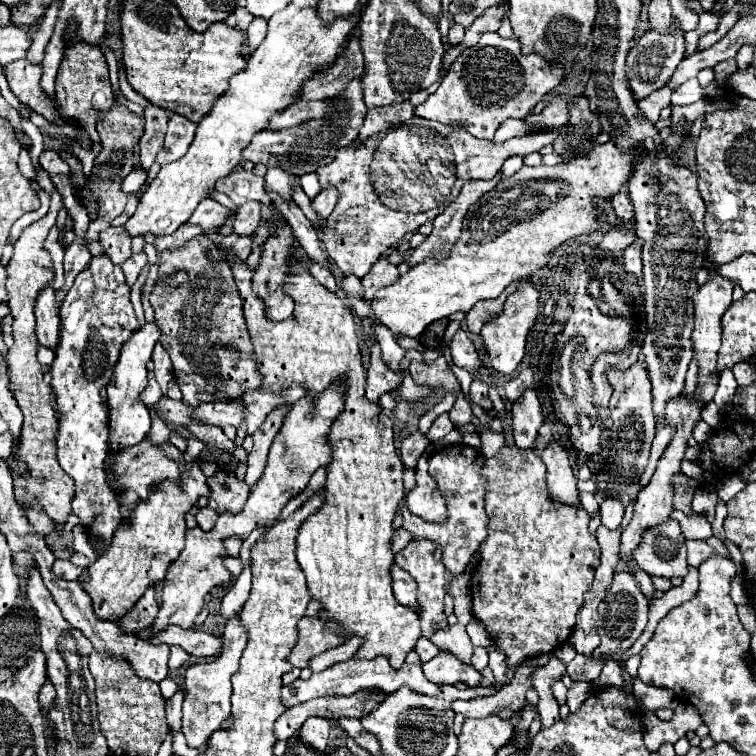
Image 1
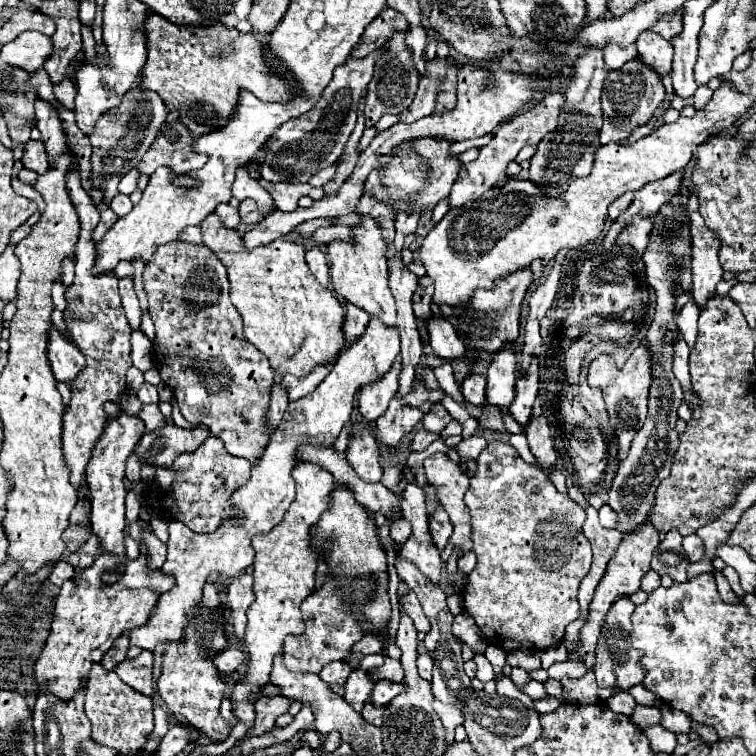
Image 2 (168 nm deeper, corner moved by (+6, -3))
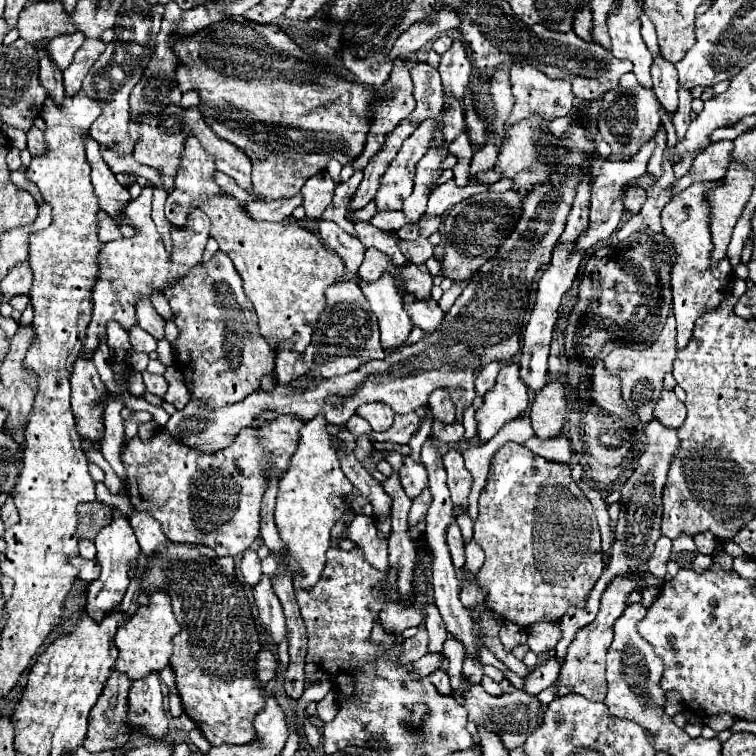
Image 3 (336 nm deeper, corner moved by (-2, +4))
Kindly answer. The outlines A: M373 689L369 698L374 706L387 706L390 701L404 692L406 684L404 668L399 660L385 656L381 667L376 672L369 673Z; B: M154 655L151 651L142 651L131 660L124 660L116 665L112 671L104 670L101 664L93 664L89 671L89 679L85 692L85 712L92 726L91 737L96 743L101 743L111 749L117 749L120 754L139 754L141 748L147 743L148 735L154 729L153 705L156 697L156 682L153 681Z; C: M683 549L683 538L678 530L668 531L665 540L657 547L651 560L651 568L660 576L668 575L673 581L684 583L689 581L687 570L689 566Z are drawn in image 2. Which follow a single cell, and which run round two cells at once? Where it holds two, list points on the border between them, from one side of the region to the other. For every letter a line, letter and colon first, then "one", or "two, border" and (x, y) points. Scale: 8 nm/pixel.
A: two, border (404, 680), (396, 682), (389, 678), (380, 678), (373, 682)
B: two, border (113, 669), (113, 672), (128, 685), (141, 694), (153, 698)
C: one

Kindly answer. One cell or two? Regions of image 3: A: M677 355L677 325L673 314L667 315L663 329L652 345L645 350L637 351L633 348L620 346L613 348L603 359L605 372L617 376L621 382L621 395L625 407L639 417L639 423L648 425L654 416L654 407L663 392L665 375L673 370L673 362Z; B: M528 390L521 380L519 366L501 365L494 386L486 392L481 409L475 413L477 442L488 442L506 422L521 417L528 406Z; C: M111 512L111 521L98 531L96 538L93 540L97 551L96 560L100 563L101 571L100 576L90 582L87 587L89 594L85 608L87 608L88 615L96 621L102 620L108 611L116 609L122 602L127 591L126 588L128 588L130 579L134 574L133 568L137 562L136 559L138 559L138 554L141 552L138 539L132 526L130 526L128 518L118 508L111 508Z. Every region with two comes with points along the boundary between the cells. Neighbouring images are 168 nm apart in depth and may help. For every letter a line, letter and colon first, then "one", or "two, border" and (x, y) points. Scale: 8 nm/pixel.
A: one
B: one
C: one

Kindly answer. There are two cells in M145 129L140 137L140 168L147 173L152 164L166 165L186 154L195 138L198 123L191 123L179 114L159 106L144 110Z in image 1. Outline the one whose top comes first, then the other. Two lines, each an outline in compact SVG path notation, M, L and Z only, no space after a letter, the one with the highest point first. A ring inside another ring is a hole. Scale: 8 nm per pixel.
M153 105L146 107L143 111L145 129L139 139L139 156L140 168L148 173L152 164L155 163L158 152L163 148L170 113Z
M171 113L164 145L158 152L155 163L166 165L184 156L195 138L197 128L198 123L191 123L187 118Z

